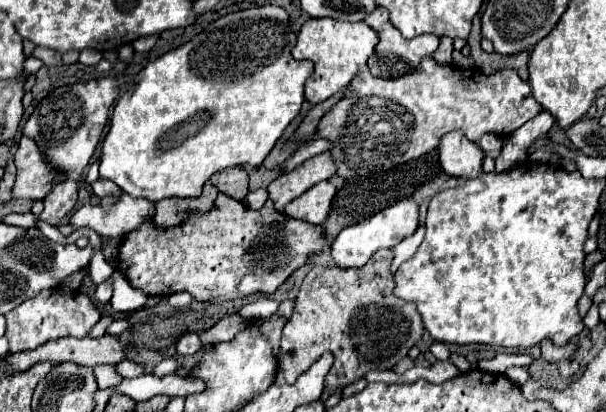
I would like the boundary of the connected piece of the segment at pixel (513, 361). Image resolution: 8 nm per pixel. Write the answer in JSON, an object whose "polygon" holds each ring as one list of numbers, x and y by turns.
{"polygon":[[497,353,495,359,489,359,489,361,479,361,477,363,477,369,485,371,485,373,505,373,507,367,513,367,513,365,519,365,519,367,529,367,533,359,527,357,527,355,515,355,515,353]]}

